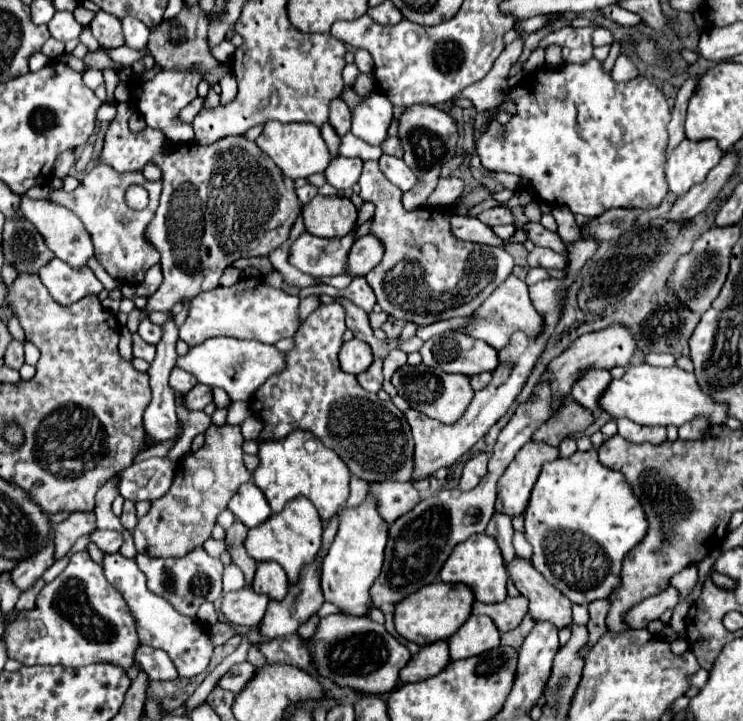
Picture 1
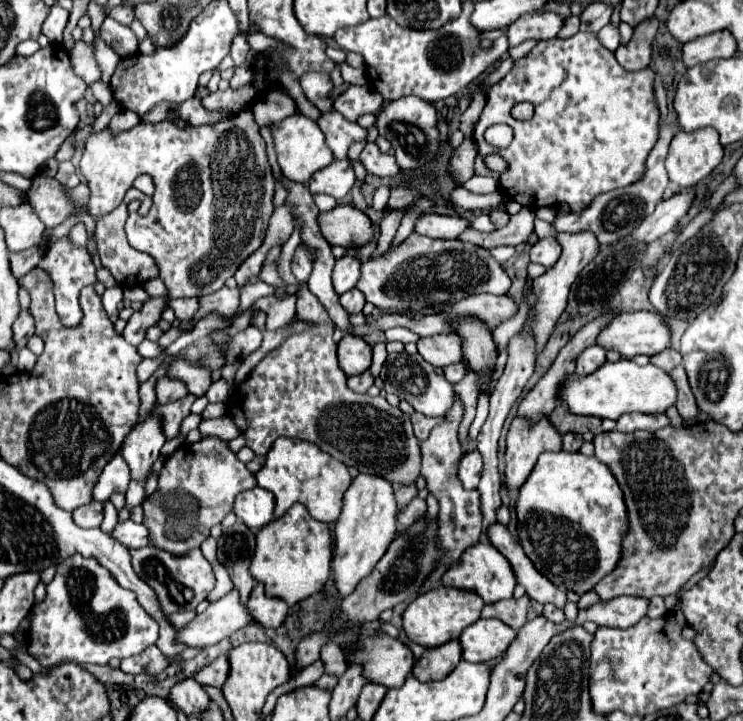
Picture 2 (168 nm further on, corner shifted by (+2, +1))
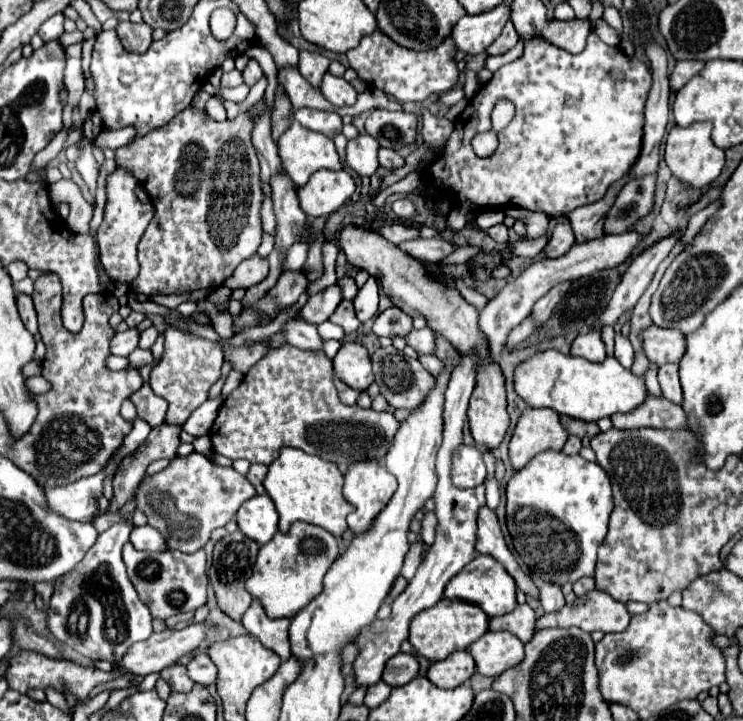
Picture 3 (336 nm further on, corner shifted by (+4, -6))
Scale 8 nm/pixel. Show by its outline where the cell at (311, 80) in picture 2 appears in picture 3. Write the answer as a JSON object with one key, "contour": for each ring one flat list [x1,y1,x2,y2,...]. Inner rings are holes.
{"contour":[[300,51,300,65,298,65,298,71,300,75,314,87,314,89,320,89,320,81,322,77,326,75,328,71,328,65,330,65,330,59,320,55,320,53,310,53,310,51]]}

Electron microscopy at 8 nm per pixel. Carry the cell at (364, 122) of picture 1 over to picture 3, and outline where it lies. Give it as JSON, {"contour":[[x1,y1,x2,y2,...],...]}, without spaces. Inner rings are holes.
{"contour":[[330,73,324,75,320,91,334,107,352,107,358,97,354,87,344,77,334,77]]}

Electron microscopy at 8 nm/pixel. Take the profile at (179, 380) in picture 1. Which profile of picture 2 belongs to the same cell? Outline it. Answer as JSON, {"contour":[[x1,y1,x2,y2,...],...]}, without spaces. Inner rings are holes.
{"contour":[[158,378,160,382,156,384,156,402,158,404,166,404,166,402,176,402,180,398,184,398,188,392,186,392,186,386,178,380,170,380,170,378]]}

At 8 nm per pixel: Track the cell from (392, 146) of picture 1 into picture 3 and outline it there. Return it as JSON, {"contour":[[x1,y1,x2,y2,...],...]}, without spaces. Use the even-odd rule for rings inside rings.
{"contour":[[380,149,378,161,380,161,380,167,384,167,384,169,388,169,388,171,404,165,404,159,398,157,398,153,392,151,392,149]]}

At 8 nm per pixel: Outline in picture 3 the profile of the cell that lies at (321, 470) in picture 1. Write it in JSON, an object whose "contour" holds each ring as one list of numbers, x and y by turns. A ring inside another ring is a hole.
{"contour":[[292,447,282,449,280,457,270,465,268,475,264,479,266,493,274,501,280,517,278,519,280,533,286,533,294,521,304,521,330,531,334,537,340,537,348,529,346,517,352,511,348,501,342,499,342,485,344,477,336,465,322,461,316,455,302,453,300,449]]}

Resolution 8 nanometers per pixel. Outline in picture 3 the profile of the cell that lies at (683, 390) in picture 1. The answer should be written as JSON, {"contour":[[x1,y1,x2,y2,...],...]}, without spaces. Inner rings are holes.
{"contour":[[544,351,518,365,514,371,514,389,530,407,548,407,580,421,598,421,616,413,628,413,648,397,644,377,624,369,616,358,606,357,602,363,590,363,560,351]]}

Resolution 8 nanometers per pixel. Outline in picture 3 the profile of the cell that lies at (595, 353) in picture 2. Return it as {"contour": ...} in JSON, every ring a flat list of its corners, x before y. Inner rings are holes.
{"contour":[[588,331,584,335,578,335,572,343,572,351,574,357,584,357,592,363,602,363,606,359,606,351,604,351,604,343,600,339,598,331]]}

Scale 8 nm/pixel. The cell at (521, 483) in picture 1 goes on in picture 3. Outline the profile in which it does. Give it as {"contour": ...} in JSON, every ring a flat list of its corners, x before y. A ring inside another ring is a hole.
{"contour":[[524,409,510,439,510,463,520,471,540,451,562,451,568,433,560,425,560,415,552,409]]}

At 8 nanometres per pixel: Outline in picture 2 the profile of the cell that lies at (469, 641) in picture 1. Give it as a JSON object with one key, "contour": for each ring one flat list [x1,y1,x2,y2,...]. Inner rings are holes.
{"contour":[[480,618,472,626,468,626,460,636,462,658,474,664,496,660,508,650,514,638,516,630,512,630,504,622]]}

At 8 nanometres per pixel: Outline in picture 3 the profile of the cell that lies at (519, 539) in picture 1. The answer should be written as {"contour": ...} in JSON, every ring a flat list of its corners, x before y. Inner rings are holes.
{"contour":[[486,479,486,505,490,509,496,509,500,503,500,491,498,491,498,483,496,479]]}

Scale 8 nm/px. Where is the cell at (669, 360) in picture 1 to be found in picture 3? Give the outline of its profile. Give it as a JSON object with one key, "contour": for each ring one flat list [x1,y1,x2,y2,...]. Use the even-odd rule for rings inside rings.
{"contour":[[620,331,616,333,616,351,614,351,614,355,616,355,616,359,618,359,626,369,632,367,634,351,632,351,632,345,630,345,628,337,624,337]]}

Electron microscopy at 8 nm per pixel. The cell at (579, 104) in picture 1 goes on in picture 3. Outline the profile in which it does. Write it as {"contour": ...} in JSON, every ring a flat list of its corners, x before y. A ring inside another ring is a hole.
{"contour":[[594,33,588,35,586,47,578,55,558,49,540,37,526,39,524,55,500,67,458,115,446,151,430,165,430,183,444,193,450,189,456,201,474,201,480,209,498,209,512,203,528,211,544,211,556,217,556,213,564,213,564,209,596,203,606,195,612,183,628,177,632,165,640,157,644,101,650,85,652,75,642,61,628,57,620,47,608,47],[500,97,516,105,516,115,512,123,498,133,496,151,489,157,478,157,472,149,472,137,492,129,490,113]]}

